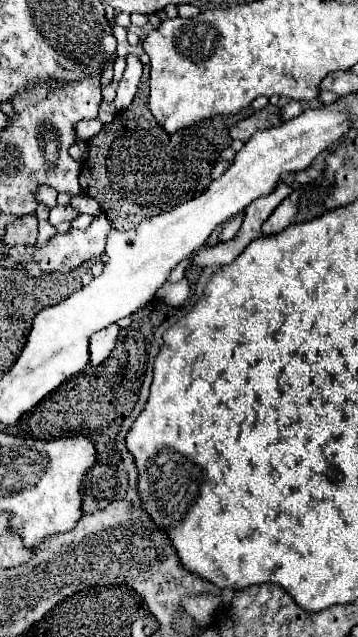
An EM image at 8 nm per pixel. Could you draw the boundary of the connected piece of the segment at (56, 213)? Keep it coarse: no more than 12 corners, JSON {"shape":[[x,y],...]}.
{"shape":[[68,207],[50,209],[50,225],[72,221],[78,211]]}

